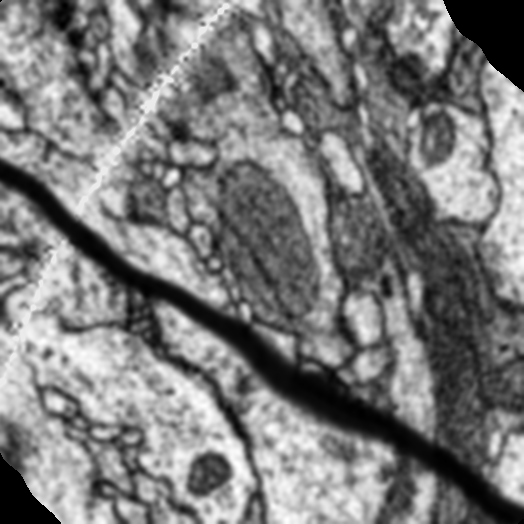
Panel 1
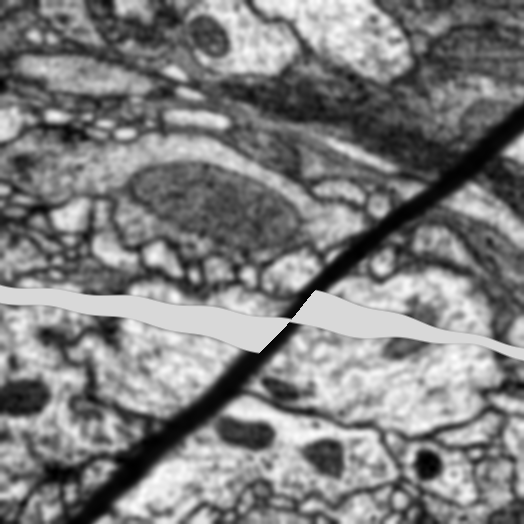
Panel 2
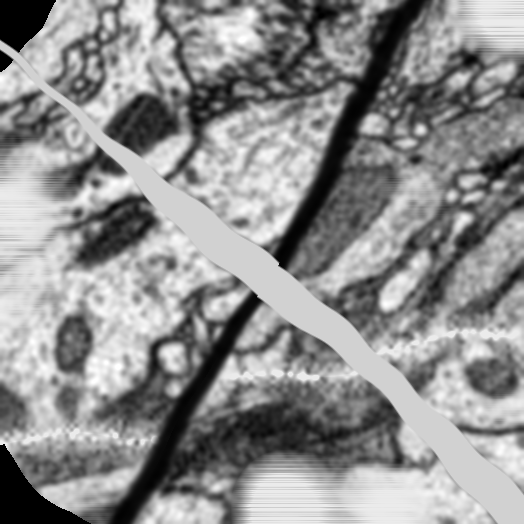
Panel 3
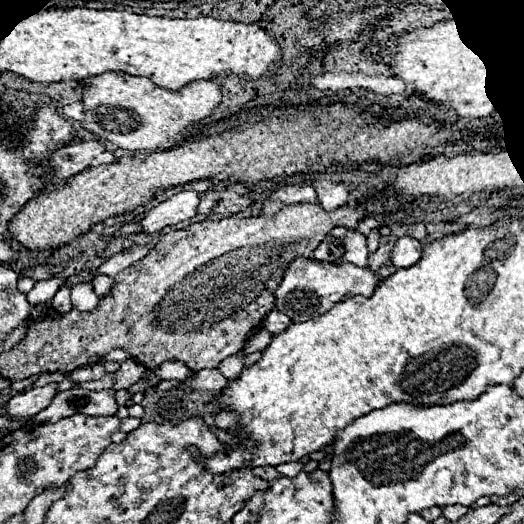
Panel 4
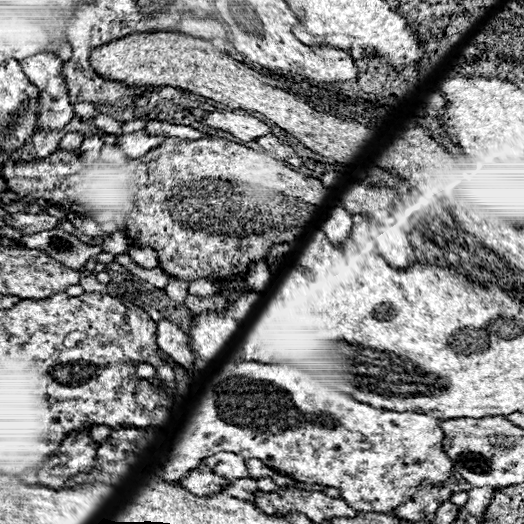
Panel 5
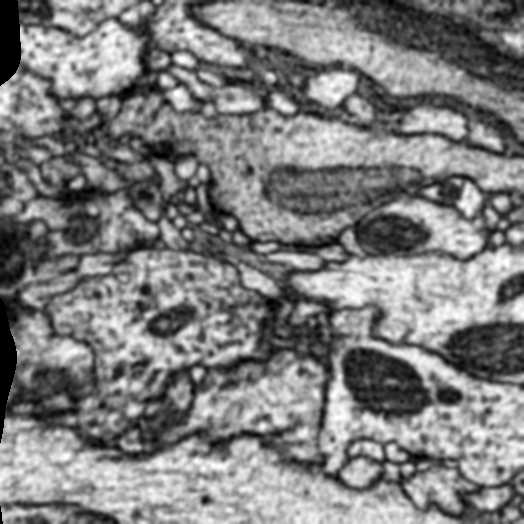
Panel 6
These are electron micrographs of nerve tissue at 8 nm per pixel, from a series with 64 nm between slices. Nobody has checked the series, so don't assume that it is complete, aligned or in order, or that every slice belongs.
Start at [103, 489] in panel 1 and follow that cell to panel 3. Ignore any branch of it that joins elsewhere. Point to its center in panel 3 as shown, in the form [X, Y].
[2, 123]

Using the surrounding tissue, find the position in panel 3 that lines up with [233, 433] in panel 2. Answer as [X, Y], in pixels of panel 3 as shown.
[146, 117]

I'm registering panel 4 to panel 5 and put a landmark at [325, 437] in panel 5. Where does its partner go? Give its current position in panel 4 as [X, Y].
[458, 455]

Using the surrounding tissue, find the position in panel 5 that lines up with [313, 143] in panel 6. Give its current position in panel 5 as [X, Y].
[231, 163]

